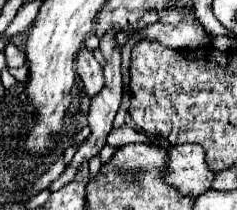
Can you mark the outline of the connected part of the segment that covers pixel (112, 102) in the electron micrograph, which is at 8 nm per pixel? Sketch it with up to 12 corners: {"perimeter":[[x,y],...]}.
{"perimeter":[[118,30],[100,40],[106,58],[104,88],[92,100],[90,138],[50,186],[68,184],[82,160],[100,152],[122,100]]}

